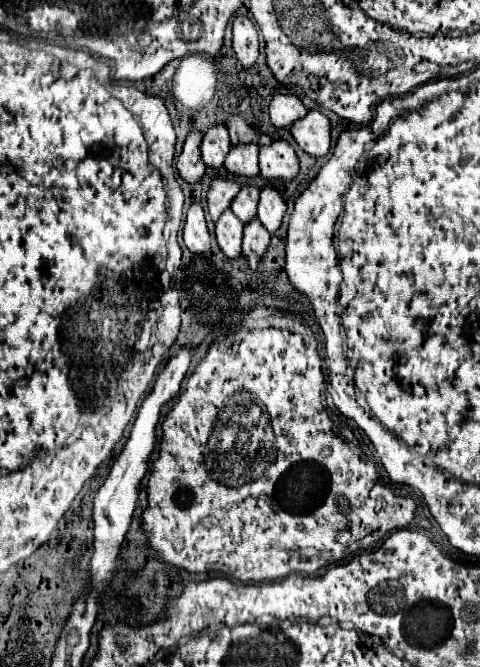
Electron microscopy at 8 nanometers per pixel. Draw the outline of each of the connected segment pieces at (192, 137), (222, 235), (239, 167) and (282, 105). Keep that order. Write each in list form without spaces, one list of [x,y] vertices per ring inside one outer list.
[[[191,131],[185,139],[181,155],[177,157],[177,171],[179,171],[181,179],[185,179],[189,185],[199,183],[205,173],[205,163],[201,159],[201,149],[199,149],[201,137],[203,137],[203,133]]]
[[[231,209],[223,211],[223,217],[215,223],[215,237],[221,247],[221,251],[229,257],[235,259],[241,255],[241,239],[243,239],[243,223],[231,213]]]
[[[257,143],[231,145],[231,149],[227,153],[227,161],[225,161],[227,171],[231,171],[231,173],[245,173],[247,177],[257,175],[259,173],[257,153],[259,153]]]
[[[275,93],[269,105],[269,113],[275,127],[289,127],[293,121],[305,117],[307,109],[295,93]]]

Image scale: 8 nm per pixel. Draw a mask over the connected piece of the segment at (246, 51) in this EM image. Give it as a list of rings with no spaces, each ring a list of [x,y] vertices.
[[[237,15],[233,21],[233,51],[243,67],[251,67],[259,55],[257,31],[247,15]]]

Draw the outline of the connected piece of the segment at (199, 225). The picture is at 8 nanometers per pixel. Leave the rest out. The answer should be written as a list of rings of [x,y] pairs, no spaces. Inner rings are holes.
[[[193,203],[187,211],[185,225],[183,225],[183,241],[191,253],[209,253],[211,251],[211,245],[209,245],[211,237],[207,231],[201,203]]]

